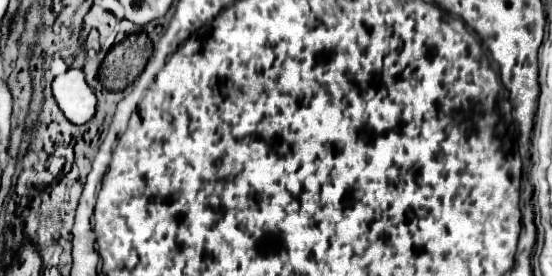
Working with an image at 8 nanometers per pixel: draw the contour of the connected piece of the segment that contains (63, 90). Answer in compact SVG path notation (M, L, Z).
M70 67L66 73L54 77L52 95L64 117L74 125L88 123L96 113L96 95L80 69Z

